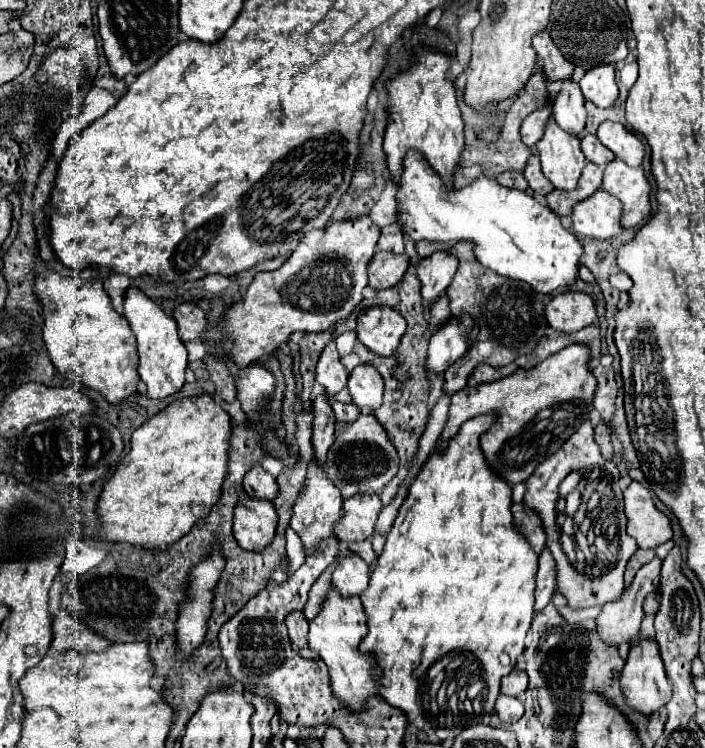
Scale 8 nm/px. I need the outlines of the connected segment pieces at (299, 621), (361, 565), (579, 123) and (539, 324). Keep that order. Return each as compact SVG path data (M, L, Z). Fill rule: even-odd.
M291 612L287 616L287 628L289 628L289 638L291 638L291 644L293 644L293 650L307 658L307 660L317 660L319 656L309 650L307 646L307 632L309 632L309 620L303 616L303 612Z
M357 554L349 556L341 560L333 572L333 584L343 598L361 596L369 586L369 566Z
M573 80L563 82L561 92L553 104L553 120L571 136L581 136L587 122L585 98L579 90L579 84Z
M457 242L455 246L449 248L449 252L459 258L457 274L447 288L447 294L451 298L451 310L467 310L475 318L477 342L491 342L495 346L489 358L463 356L459 358L459 362L451 364L451 368L445 372L445 392L453 394L467 386L469 374L481 362L493 368L501 368L501 366L515 362L517 356L531 356L531 352L535 350L535 346L543 340L547 332L545 306L551 300L551 296L541 294L533 290L531 286L521 284L519 280L511 280L511 278L495 274L493 270L487 270L475 258L473 246L469 242Z

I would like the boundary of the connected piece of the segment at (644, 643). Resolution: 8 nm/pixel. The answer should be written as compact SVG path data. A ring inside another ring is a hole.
M639 636L639 640L631 646L627 662L621 672L621 686L623 686L623 694L627 696L629 706L641 714L649 716L667 704L667 698L671 694L671 684L667 682L667 676L663 670L663 660L661 660L659 646L655 640Z

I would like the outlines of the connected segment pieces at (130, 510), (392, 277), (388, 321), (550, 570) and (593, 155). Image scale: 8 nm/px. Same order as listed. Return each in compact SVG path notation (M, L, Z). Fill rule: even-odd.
M201 394L195 398L175 400L163 408L155 418L147 420L141 428L133 432L131 450L117 466L115 474L105 482L99 496L97 512L103 522L103 532L99 538L113 542L127 542L139 548L163 550L187 534L195 522L203 520L221 496L221 486L227 476L229 460L229 438L231 420L229 414L211 394ZM197 506L203 506L203 516L197 514Z
M377 252L369 262L369 286L373 290L387 290L397 286L409 266L407 254Z
M379 308L379 310L381 310L379 322L367 330L367 328L363 328L363 324L359 320L357 334L359 334L359 342L365 344L373 354L387 358L387 356L395 354L399 340L405 334L407 322L393 308Z
M549 548L541 550L539 556L539 572L537 572L537 590L535 590L535 612L541 612L547 602L551 600L553 592L557 588L557 570L555 560Z
M585 134L581 138L581 150L589 162L599 164L599 166L605 166L611 160L615 160L611 150L607 150L603 144L599 144L599 138L595 134Z

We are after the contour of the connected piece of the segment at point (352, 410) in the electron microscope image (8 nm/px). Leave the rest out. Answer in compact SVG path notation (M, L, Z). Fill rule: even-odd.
M333 402L333 412L337 422L353 422L359 416L359 408L355 404L341 404L341 402Z

